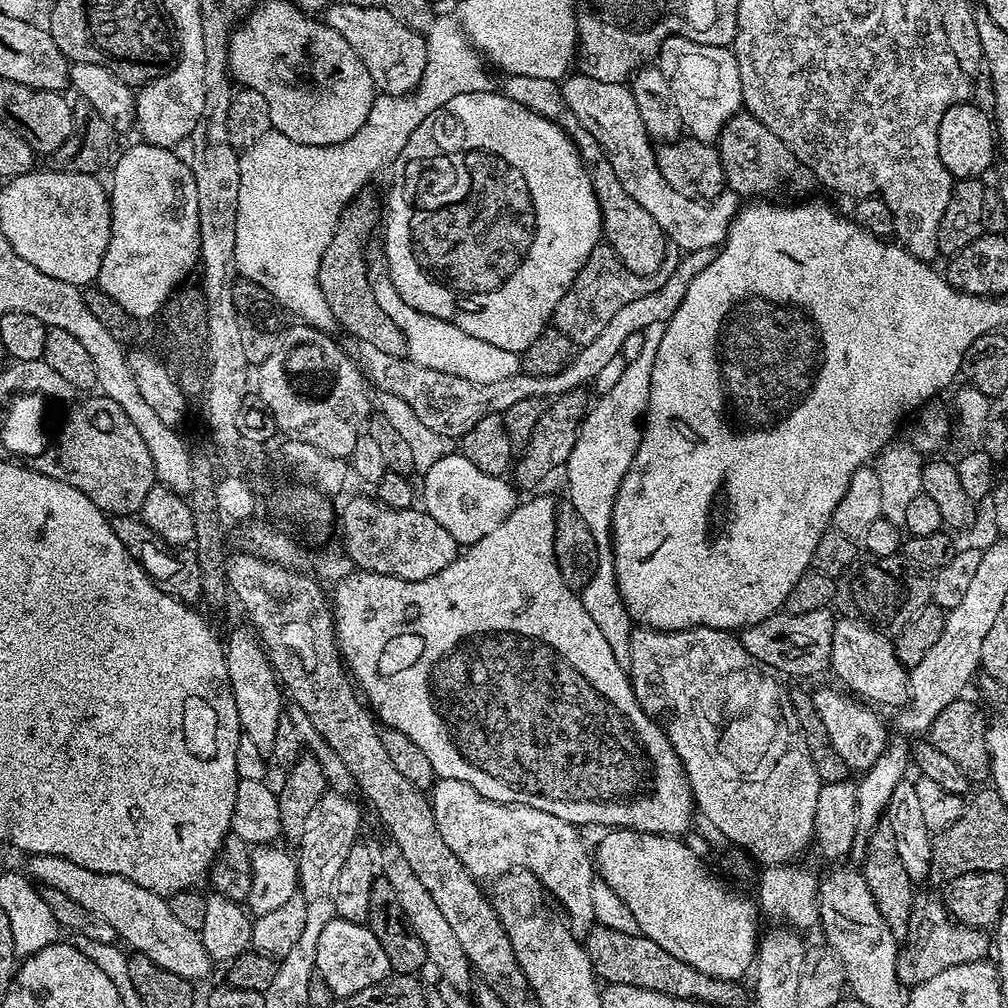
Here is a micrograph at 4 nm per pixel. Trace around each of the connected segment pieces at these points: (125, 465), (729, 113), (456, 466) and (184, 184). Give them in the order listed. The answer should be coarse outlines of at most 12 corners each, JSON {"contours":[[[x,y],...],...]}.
{"contours":[[[103,394],[68,414],[30,466],[135,517],[153,456]],[[671,36],[658,67],[691,139],[741,111],[736,53]],[[462,454],[422,478],[423,511],[460,546],[510,516],[517,489]],[[137,142],[95,283],[137,322],[200,255],[187,163]]]}

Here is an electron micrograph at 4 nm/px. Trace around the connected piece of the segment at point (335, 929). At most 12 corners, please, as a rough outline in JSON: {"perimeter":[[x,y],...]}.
{"perimeter":[[334,918],[315,971],[343,998],[392,967],[367,926]]}

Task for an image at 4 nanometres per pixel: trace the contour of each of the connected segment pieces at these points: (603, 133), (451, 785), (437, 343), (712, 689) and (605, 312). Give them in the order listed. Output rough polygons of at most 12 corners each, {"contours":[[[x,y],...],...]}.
{"contours":[[[572,74],[576,123],[681,253],[723,245],[742,198],[678,194],[627,83]],[[437,779],[446,846],[471,876],[533,872],[573,932],[596,918],[577,825]],[[367,257],[370,300],[418,366],[478,384],[521,371],[520,356],[411,308],[387,263]],[[633,627],[630,679],[712,824],[764,866],[822,781],[723,628]],[[608,243],[594,246],[551,323],[588,344],[645,277]]]}

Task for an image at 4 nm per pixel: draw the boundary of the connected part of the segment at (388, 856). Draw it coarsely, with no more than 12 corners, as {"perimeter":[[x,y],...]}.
{"perimeter":[[394,843],[378,852],[428,964],[467,993],[474,980],[454,929]]}

